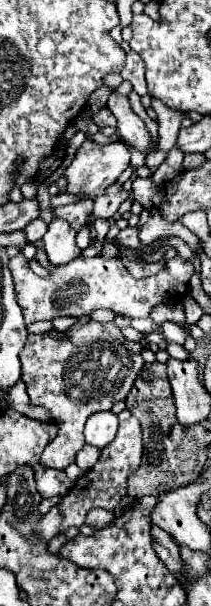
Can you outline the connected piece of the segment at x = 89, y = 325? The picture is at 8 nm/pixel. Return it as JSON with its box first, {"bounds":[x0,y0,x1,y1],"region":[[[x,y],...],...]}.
{"bounds":[19,319,145,469],"region":[[[91,319],[77,321],[73,327],[69,327],[65,331],[65,339],[55,339],[53,331],[27,337],[23,351],[19,353],[21,379],[27,385],[31,405],[47,407],[59,425],[57,437],[45,447],[45,451],[41,455],[43,465],[53,467],[53,469],[65,469],[69,463],[75,461],[77,451],[85,445],[83,427],[85,427],[87,417],[97,411],[109,411],[117,401],[123,401],[129,395],[139,371],[145,365],[141,351],[143,351],[143,345],[137,341],[125,339],[115,323],[97,323]]]}

